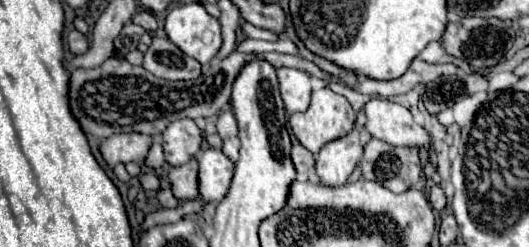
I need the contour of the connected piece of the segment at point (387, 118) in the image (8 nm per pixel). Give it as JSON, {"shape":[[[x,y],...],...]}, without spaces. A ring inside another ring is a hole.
{"shape":[[[369,99],[363,105],[365,129],[371,137],[387,141],[391,145],[415,145],[419,149],[429,149],[429,133],[413,121],[409,109],[387,99]]]}

